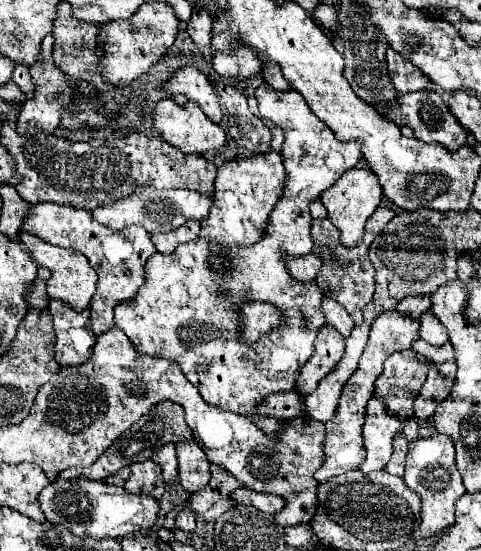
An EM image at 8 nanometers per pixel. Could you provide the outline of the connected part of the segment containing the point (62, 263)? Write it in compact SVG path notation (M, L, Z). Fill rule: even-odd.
M20 233L18 239L38 265L50 269L52 277L46 283L46 291L48 291L50 299L60 299L66 305L70 305L74 311L82 311L90 305L90 299L96 289L96 273L84 255L80 255L78 251L72 251L72 249L62 249L62 247L50 245L32 233Z

